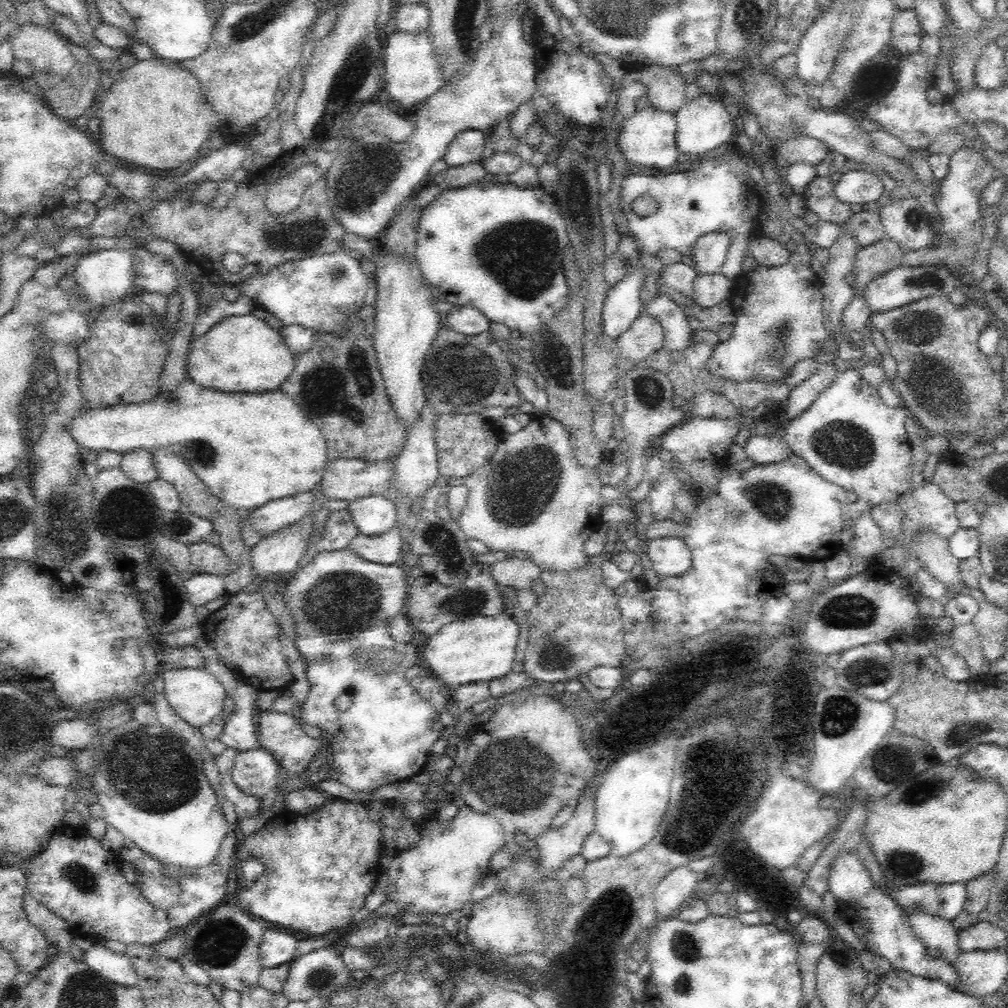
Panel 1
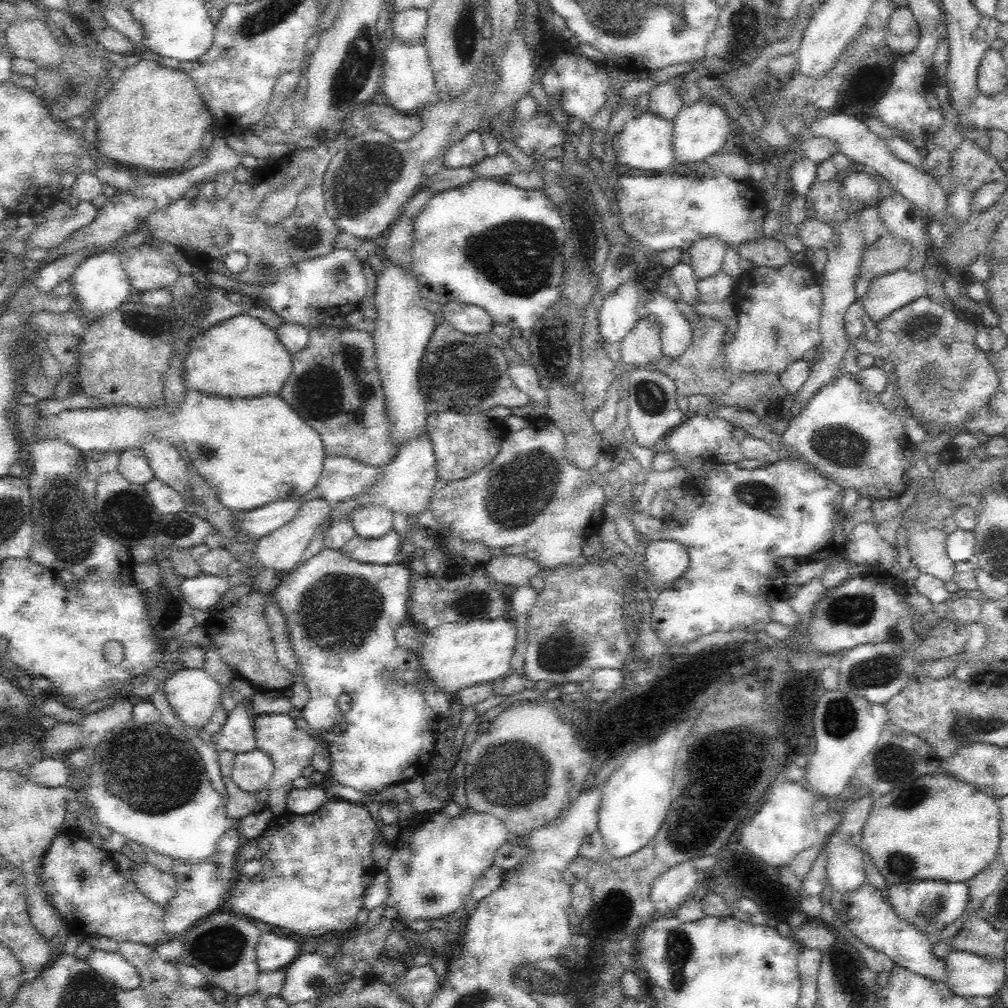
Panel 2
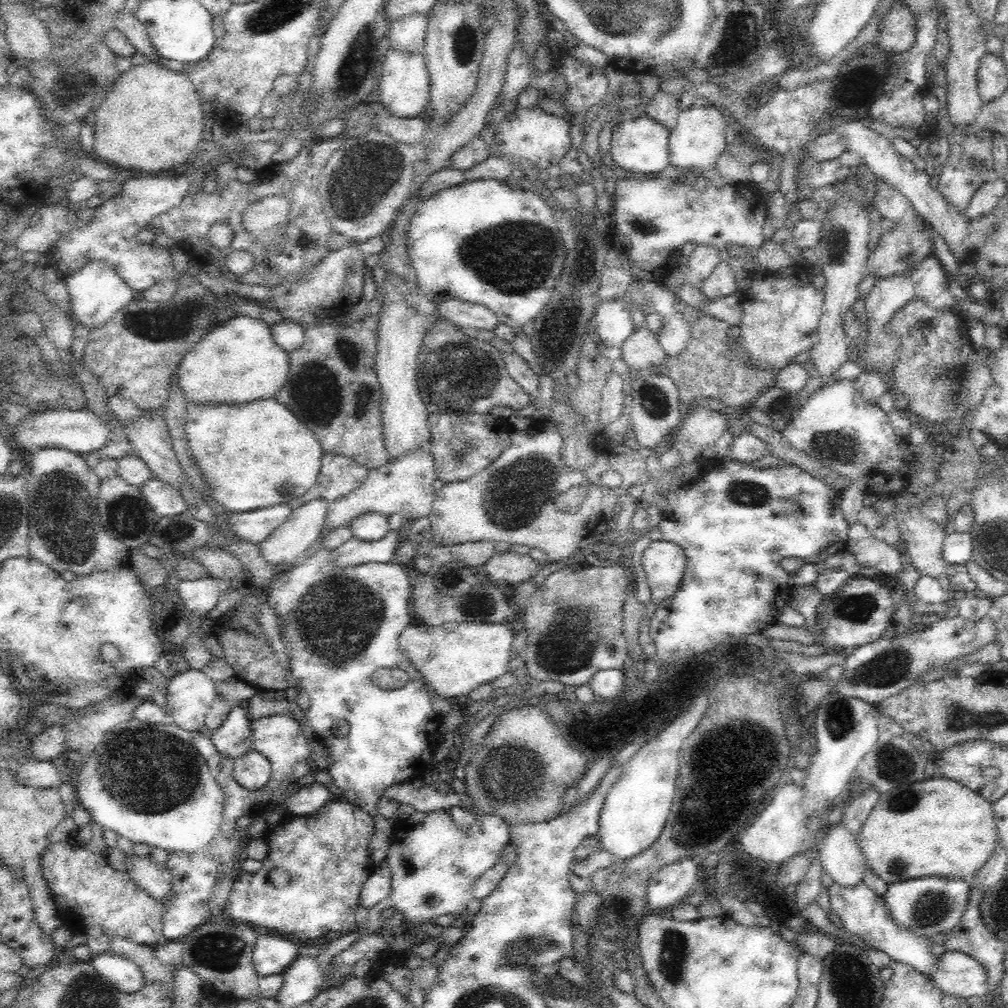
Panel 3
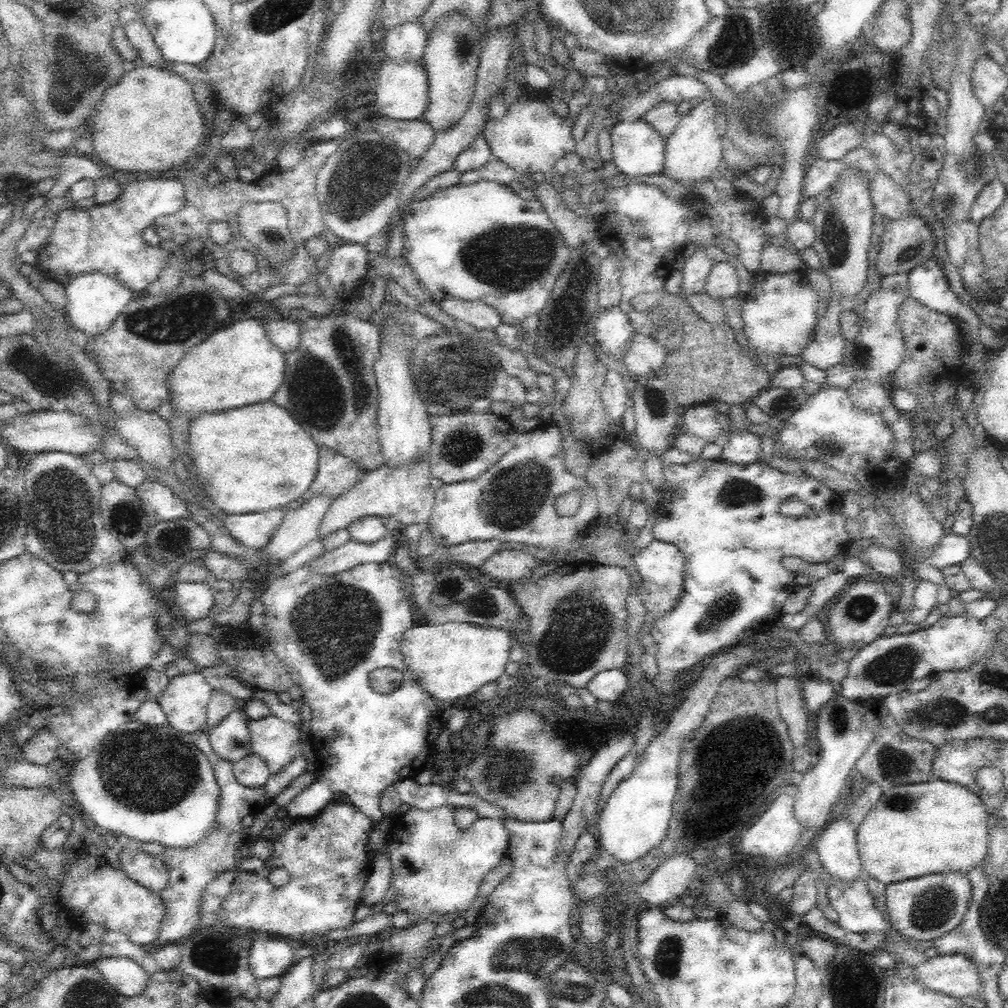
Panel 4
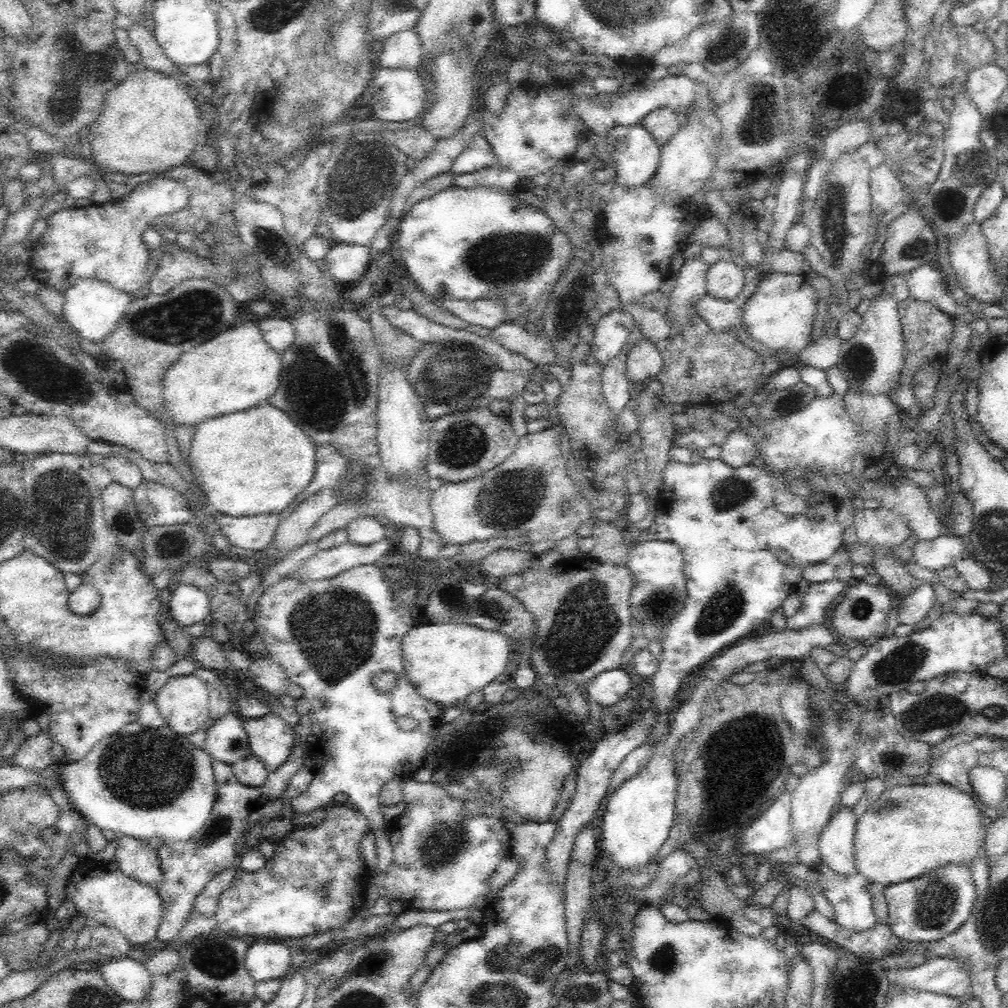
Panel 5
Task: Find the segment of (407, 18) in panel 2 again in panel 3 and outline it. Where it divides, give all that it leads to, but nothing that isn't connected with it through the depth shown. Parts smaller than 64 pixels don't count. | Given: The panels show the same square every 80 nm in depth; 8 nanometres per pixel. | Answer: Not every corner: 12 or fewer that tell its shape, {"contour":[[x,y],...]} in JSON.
{"contour":[[428,16],[389,24],[390,49],[421,52]]}

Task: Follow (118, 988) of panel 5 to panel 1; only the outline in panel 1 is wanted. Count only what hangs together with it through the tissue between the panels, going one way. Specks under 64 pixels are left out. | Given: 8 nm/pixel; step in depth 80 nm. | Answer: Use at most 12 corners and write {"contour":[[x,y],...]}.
{"contour":[[95,943],[82,955],[93,972],[120,986],[139,981],[124,953]]}

